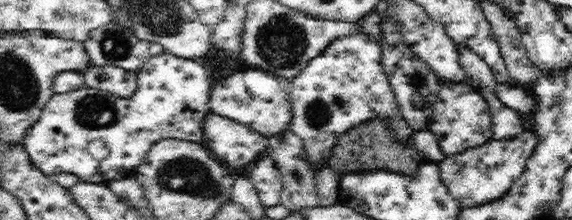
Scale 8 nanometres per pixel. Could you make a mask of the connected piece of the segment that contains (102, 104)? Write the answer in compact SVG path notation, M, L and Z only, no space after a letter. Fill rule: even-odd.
M164 51L160 55L150 56L139 69L137 88L132 97L122 98L90 87L54 94L42 109L38 121L26 131L22 144L33 165L46 176L70 172L82 182L106 185L108 181L134 173L148 150L161 139L201 142L202 120L209 112L213 84L210 70L200 60L184 59Z

